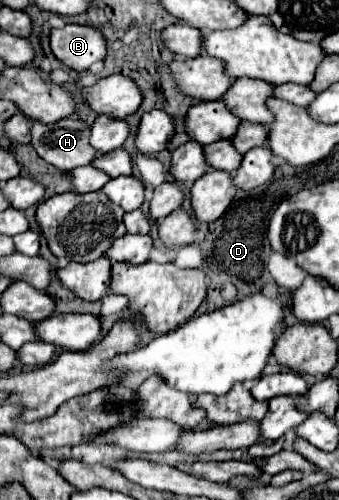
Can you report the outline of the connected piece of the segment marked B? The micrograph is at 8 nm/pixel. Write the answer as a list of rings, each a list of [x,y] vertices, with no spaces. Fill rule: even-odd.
[[[66,24],[64,28],[52,28],[50,48],[60,62],[64,62],[68,68],[78,70],[78,72],[88,70],[94,62],[100,62],[106,56],[106,40],[100,36],[100,32],[90,26],[78,26],[78,24]]]

